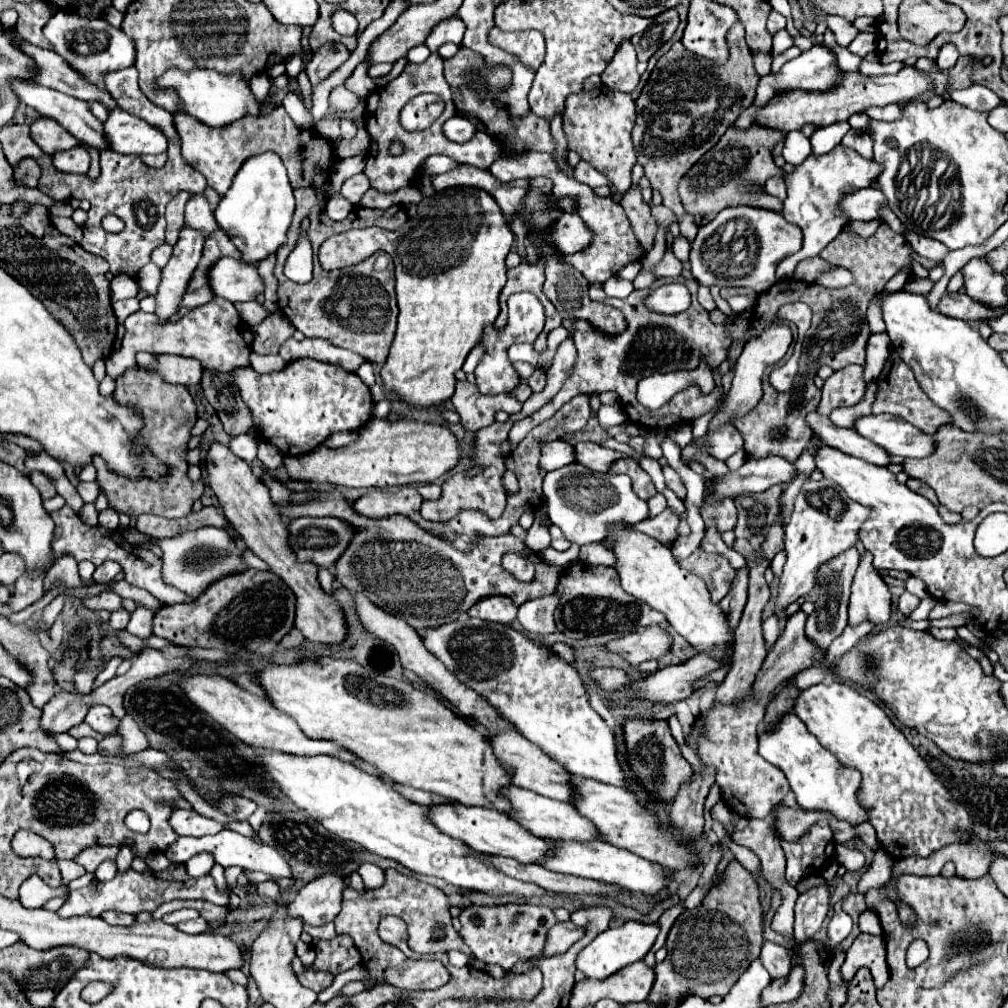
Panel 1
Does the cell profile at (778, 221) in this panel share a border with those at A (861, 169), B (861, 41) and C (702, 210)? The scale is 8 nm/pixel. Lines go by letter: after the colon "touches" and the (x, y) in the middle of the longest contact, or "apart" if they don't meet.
A: touches (794, 252)
B: apart
C: touches (738, 206)

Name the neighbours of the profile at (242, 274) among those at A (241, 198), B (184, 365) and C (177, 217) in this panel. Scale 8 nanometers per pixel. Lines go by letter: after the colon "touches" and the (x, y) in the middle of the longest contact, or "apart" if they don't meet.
A: touches (247, 262)
B: apart
C: apart

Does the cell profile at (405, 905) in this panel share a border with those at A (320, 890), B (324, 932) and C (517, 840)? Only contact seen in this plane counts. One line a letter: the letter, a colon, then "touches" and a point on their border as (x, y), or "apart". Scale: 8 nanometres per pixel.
A: touches (341, 903)
B: touches (334, 927)
C: apart

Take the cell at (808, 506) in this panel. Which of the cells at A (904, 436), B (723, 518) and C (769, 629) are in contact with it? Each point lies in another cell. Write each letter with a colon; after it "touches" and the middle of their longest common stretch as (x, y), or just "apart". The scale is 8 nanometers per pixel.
A: apart
B: apart
C: touches (778, 624)

